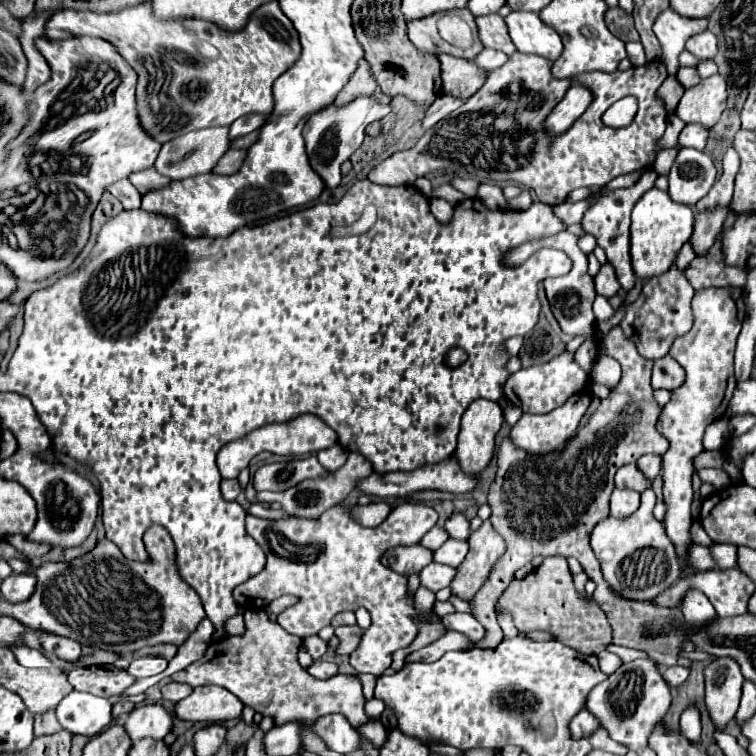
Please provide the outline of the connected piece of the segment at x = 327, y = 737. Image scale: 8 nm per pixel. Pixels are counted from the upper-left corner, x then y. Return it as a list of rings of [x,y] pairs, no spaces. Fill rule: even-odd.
[[[341,714],[321,716],[313,724],[309,724],[309,730],[315,732],[329,746],[329,750],[341,754],[355,752],[363,744],[363,736]]]

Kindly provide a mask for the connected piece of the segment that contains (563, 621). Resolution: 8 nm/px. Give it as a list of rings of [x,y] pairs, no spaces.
[[[549,556],[539,568],[529,572],[525,578],[511,578],[509,586],[495,602],[495,612],[511,614],[513,624],[519,632],[529,634],[533,630],[545,630],[557,636],[557,640],[577,648],[585,654],[599,654],[611,642],[611,626],[607,616],[597,608],[597,604],[583,602],[573,586],[573,578],[563,556]]]

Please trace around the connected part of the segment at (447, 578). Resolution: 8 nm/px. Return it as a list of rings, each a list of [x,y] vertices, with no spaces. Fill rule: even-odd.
[[[431,562],[429,566],[425,566],[419,572],[419,582],[421,582],[421,586],[429,588],[431,592],[437,592],[437,590],[449,586],[451,580],[453,580],[453,576],[455,576],[455,568]]]

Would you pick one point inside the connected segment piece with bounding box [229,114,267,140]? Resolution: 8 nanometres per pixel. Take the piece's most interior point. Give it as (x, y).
(245, 125)

